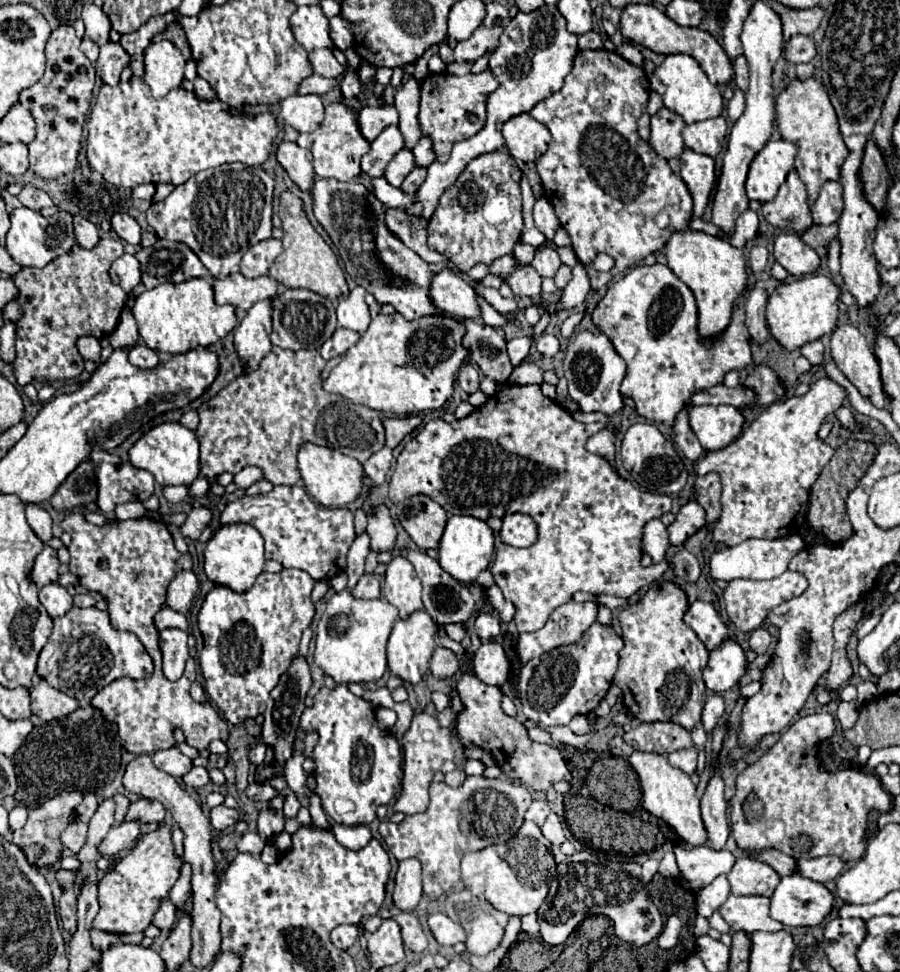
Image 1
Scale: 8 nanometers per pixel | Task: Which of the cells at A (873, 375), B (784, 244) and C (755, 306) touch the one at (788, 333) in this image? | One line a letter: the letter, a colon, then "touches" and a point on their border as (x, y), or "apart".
A: touches (835, 329)
B: touches (807, 274)
C: touches (766, 318)

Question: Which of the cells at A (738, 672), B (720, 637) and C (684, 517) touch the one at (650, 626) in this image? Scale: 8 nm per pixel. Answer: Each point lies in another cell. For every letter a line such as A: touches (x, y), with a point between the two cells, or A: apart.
A: touches (703, 671)
B: touches (693, 630)
C: apart

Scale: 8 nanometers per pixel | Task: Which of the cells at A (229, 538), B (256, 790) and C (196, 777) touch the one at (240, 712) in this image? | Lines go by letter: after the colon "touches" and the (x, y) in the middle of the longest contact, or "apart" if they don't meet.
A: touches (236, 590)
B: apart
C: apart

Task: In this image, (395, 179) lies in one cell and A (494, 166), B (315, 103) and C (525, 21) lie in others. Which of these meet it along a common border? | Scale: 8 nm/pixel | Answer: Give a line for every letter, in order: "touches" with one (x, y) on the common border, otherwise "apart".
A: apart
B: apart
C: touches (389, 183)

